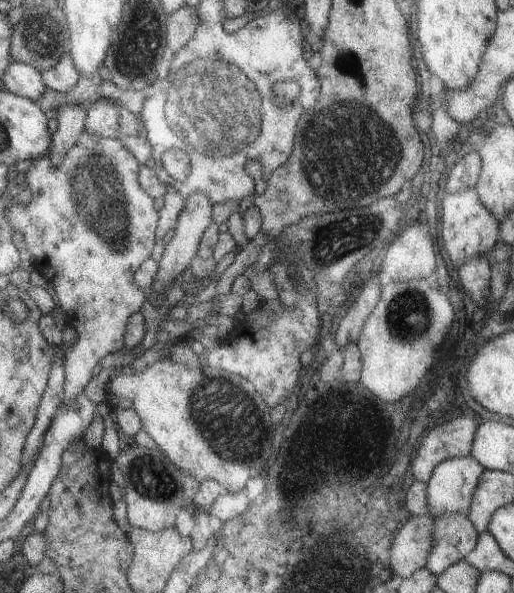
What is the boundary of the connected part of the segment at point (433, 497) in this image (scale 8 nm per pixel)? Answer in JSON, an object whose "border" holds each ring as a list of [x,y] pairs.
{"border":[[[471,455],[439,463],[427,481],[427,511],[433,519],[459,513],[467,517],[485,467]]]}

